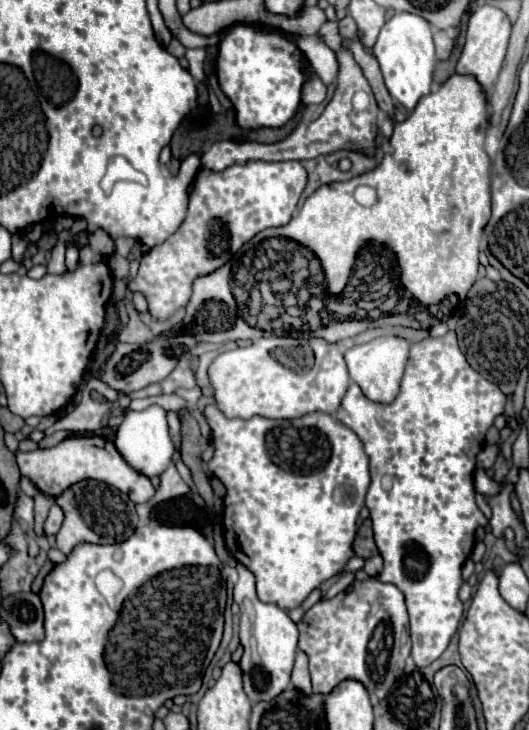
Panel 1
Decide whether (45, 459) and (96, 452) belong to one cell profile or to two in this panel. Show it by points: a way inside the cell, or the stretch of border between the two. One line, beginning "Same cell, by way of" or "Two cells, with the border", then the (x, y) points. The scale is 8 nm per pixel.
Same cell, by way of (71, 454)

